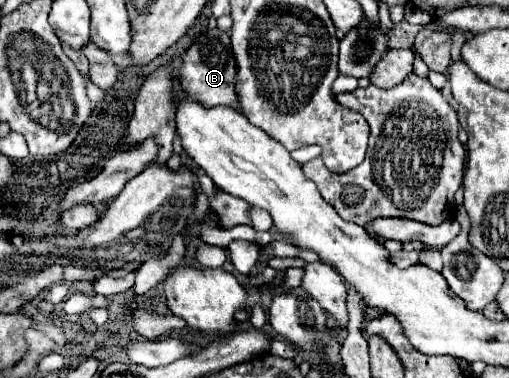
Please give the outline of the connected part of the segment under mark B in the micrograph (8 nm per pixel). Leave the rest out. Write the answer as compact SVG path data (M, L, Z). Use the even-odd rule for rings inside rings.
M208 29L196 41L192 47L184 53L184 65L180 67L180 83L184 91L200 101L204 107L214 105L238 105L238 93L236 93L236 59L230 43L230 35L220 29Z

